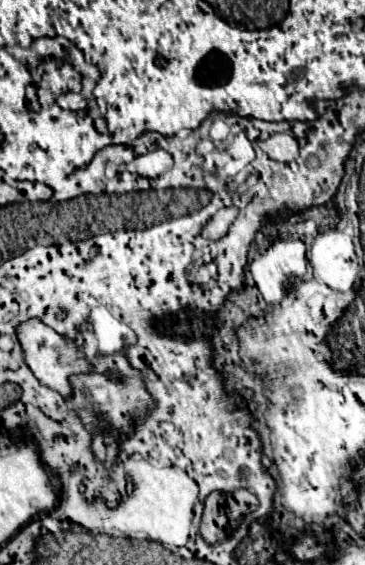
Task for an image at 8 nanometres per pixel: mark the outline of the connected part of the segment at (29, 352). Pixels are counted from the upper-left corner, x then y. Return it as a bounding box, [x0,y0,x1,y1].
[18,319,92,397]

